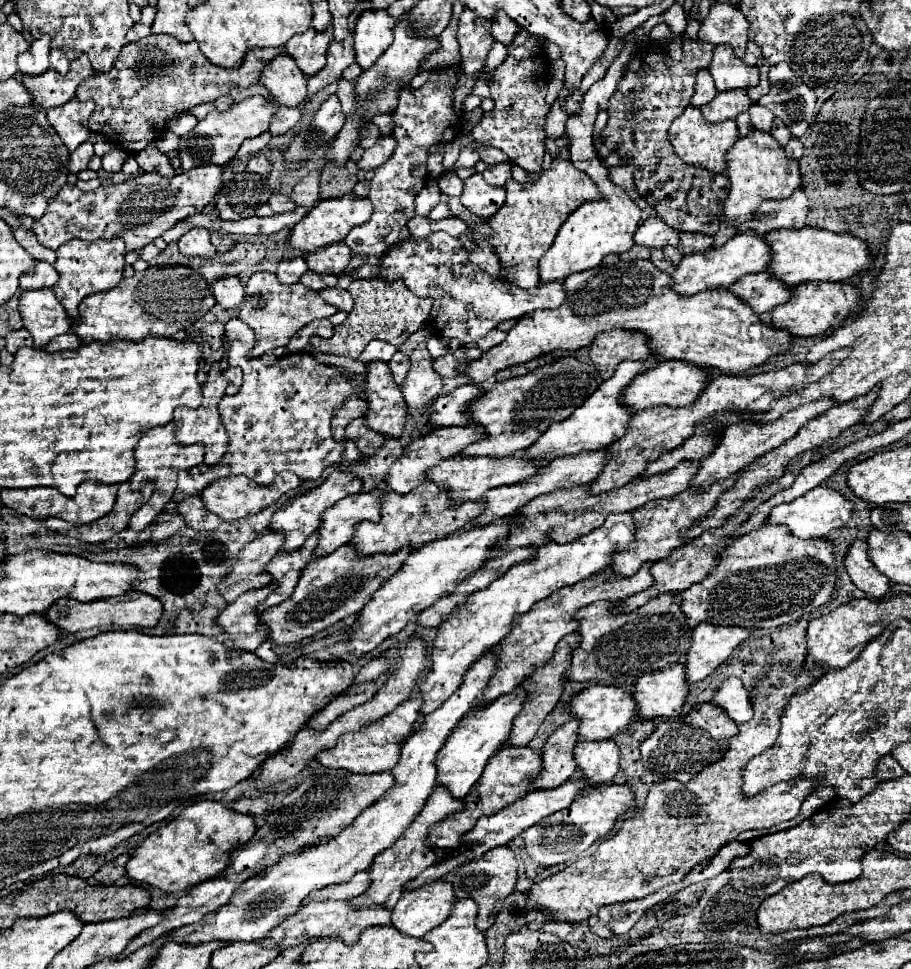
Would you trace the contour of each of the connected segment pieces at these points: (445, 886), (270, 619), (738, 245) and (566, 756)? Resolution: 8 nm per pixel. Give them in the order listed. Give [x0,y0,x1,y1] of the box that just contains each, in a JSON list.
[[392,882,456,938],[260,546,410,644],[670,232,770,296],[532,720,578,790]]

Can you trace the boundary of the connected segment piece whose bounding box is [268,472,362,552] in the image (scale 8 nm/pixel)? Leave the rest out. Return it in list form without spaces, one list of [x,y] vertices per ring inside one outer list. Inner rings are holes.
[[[332,472],[328,476],[326,482],[322,482],[320,486],[296,496],[296,498],[290,498],[282,508],[278,508],[268,524],[268,530],[272,532],[282,532],[284,534],[284,544],[282,544],[282,552],[292,552],[292,550],[298,550],[304,540],[318,530],[320,526],[320,516],[324,510],[328,510],[328,506],[334,506],[338,500],[342,500],[344,496],[350,496],[350,494],[358,494],[362,490],[362,482],[348,474],[348,472]]]

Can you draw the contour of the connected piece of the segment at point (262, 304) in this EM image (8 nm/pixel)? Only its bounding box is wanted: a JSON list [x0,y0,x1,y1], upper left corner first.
[240,272,338,358]

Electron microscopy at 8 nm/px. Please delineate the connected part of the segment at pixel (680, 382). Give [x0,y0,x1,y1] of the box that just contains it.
[620,360,708,412]

